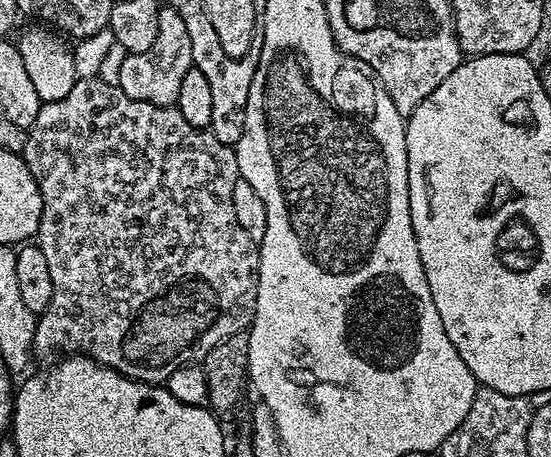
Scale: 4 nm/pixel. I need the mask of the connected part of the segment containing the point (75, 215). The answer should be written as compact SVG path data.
M96 76L78 77L71 91L63 95L63 99L42 104L35 123L27 131L23 156L25 166L39 187L41 218L35 244L47 258L53 288L53 298L47 311L37 317L33 348L38 354L65 349L61 351L90 357L132 381L164 383L171 371L190 362L201 363L216 344L231 335L246 332L253 324L253 313L257 309L257 272L261 255L258 242L253 241L251 235L243 231L243 227L239 227L239 219L235 219L235 206L231 203L231 191L239 179L234 146L219 143L219 139L215 139L211 132L191 127L191 123L183 119L177 108L136 101L123 95L123 91L116 85L109 85Z

